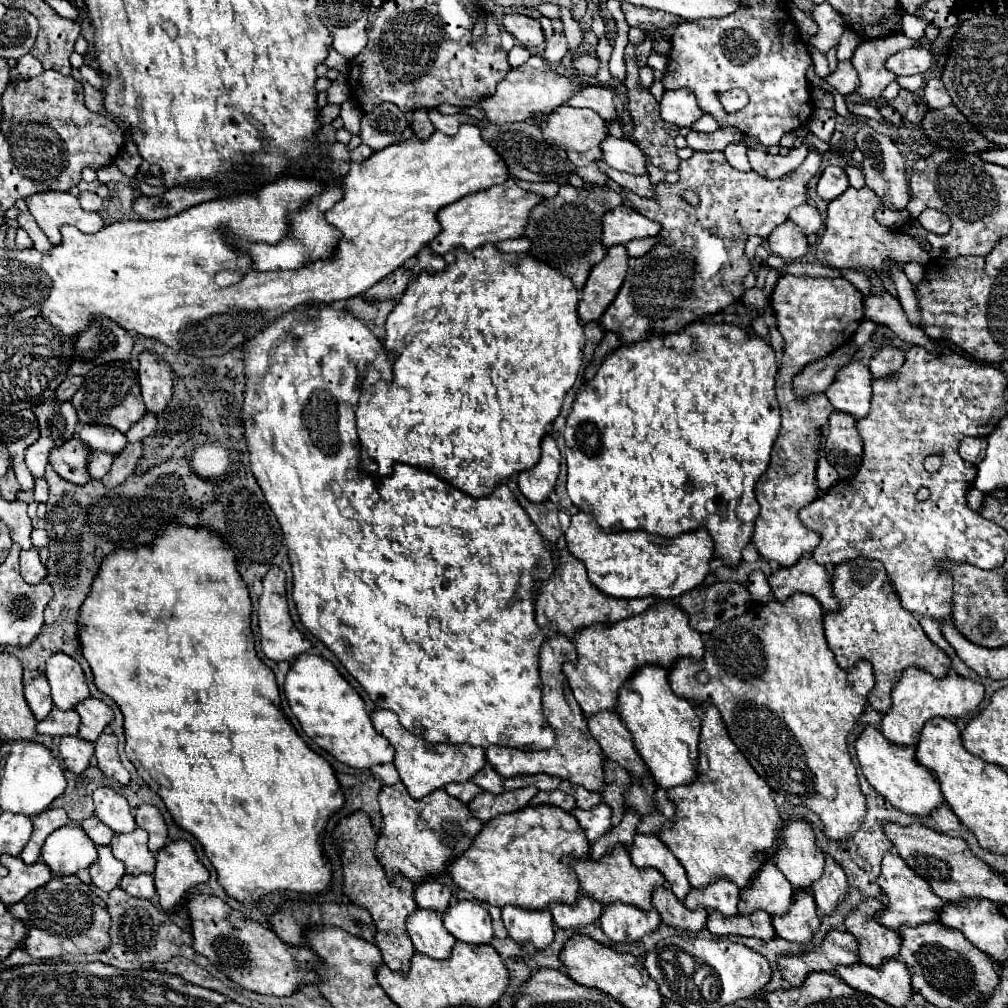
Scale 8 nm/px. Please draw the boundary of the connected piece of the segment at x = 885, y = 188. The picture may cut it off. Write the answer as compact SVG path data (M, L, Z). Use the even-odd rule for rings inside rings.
M868 122L862 124L858 128L858 132L854 134L854 144L864 152L864 162L862 162L862 170L866 176L866 184L870 184L870 188L882 198L882 204L890 210L904 210L910 194L908 194L908 184L906 184L906 176L904 176L904 158L900 156L896 144L886 136L876 132Z

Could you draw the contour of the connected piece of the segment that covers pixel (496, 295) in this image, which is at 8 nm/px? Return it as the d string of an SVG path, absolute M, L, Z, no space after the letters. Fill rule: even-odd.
M484 244L474 252L466 252L464 248L456 250L456 262L446 266L444 274L430 275L422 272L416 280L408 286L400 302L394 306L386 320L386 338L384 350L394 354L392 366L392 380L382 380L376 368L368 366L366 376L362 380L360 404L356 408L356 428L360 436L360 470L368 476L388 476L392 474L392 466L396 462L406 462L412 466L426 466L438 478L450 478L454 486L474 498L488 496L504 478L512 474L520 474L530 470L540 460L540 446L542 438L548 434L548 428L558 418L566 392L574 386L580 364L582 364L582 350L584 350L584 328L576 314L578 292L570 278L562 276L552 266L534 260L526 254L502 254L494 244Z

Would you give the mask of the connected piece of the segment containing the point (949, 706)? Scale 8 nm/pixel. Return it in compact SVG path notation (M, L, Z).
M906 668L906 672L902 672L902 678L898 680L892 692L892 708L882 720L884 738L896 746L904 746L904 748L916 746L922 726L930 718L934 716L942 716L948 720L964 718L978 708L982 698L984 698L984 686L980 682L974 682L956 674L948 674L946 678L938 680L932 674L926 674L926 670Z

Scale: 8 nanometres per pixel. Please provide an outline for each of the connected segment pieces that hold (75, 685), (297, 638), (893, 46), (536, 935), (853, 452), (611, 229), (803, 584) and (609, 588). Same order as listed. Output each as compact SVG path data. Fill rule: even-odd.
M54 654L48 658L46 678L52 688L52 700L60 710L74 710L90 696L80 664L66 654Z
M272 568L264 578L262 578L264 592L260 596L260 606L258 606L258 626L260 626L260 648L262 652L274 660L288 660L292 662L300 654L308 652L312 648L310 640L294 626L290 610L288 610L288 598L286 598L286 586L284 586L284 572L280 568Z
M886 36L878 40L866 40L854 52L854 68L858 72L858 88L852 96L860 100L880 100L884 88L896 78L894 72L886 70L884 62L894 52L914 46L916 40L900 36Z
M514 906L502 908L502 922L508 936L518 942L532 942L538 950L544 950L554 940L554 922L550 910L546 912L526 912Z
M834 412L828 420L826 458L840 478L850 478L860 468L862 438L856 430L856 420L846 412Z
M618 206L604 214L602 218L602 244L604 248L626 244L634 238L650 238L660 232L654 220L648 220L630 206Z
M804 554L802 560L798 560L794 566L774 572L768 582L774 598L778 598L780 602L788 600L790 594L794 596L796 592L802 592L814 596L822 604L824 612L838 612L840 608L840 604L832 596L828 570L812 560L810 554Z
M588 512L572 516L564 538L568 552L574 552L574 558L582 560L586 566L590 582L594 582L600 592L614 598L678 598L702 584L710 560L714 558L714 544L706 530L680 534L676 538L662 538L642 530L606 534Z

